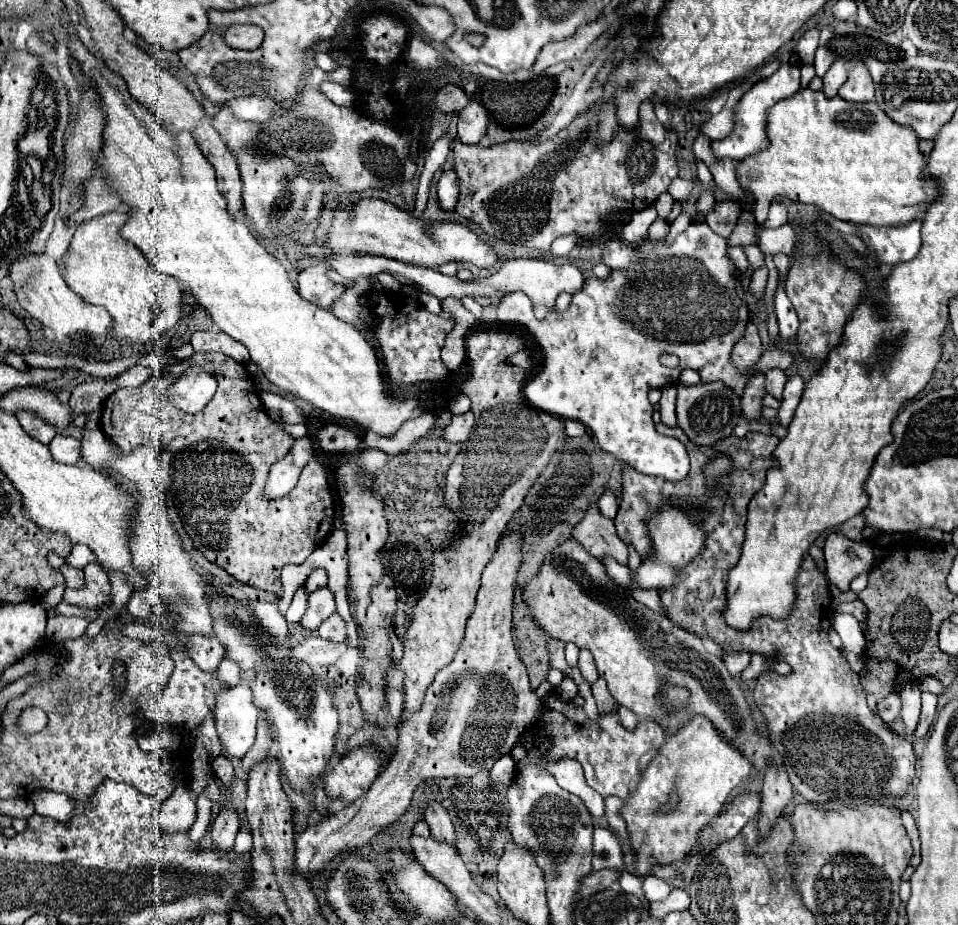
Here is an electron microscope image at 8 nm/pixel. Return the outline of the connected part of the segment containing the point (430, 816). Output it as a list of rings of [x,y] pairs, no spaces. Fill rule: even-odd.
[[[431,801],[423,811],[421,811],[421,819],[431,827],[431,835],[435,839],[445,839],[447,843],[455,843],[455,829],[453,823],[445,811],[445,807],[441,807],[437,801]]]

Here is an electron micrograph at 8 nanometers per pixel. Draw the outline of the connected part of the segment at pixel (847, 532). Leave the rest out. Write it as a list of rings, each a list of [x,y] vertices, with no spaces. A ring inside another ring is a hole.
[[[855,515],[853,519],[849,519],[843,525],[835,527],[835,531],[845,535],[845,537],[849,537],[849,539],[853,539],[853,541],[863,541],[863,537],[861,537],[863,527],[865,527],[865,517],[863,515]]]

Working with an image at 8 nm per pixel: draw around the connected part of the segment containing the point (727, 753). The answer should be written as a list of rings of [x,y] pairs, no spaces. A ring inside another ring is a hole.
[[[695,715],[659,749],[657,757],[649,763],[635,793],[629,795],[621,813],[631,835],[633,851],[637,855],[635,875],[649,875],[651,863],[673,863],[697,845],[697,831],[705,827],[725,805],[727,795],[751,773],[751,761],[739,747],[727,741],[715,725]],[[669,791],[679,793],[679,805],[667,815],[659,815],[657,807],[669,799]]]

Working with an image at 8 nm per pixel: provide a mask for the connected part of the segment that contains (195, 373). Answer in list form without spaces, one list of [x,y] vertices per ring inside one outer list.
[[[187,369],[185,375],[169,389],[175,407],[185,413],[199,413],[215,395],[217,383],[205,369]]]

